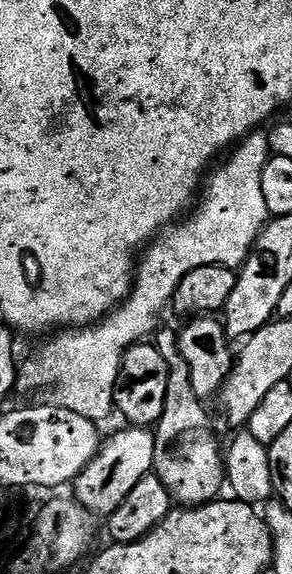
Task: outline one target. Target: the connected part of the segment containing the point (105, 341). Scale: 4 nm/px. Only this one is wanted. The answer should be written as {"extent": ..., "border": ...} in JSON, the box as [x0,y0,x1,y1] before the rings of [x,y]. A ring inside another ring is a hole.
{"extent":[16,132,272,424],"border":[[[262,132],[247,134],[233,147],[230,156],[231,158],[218,171],[215,169],[205,179],[200,201],[193,213],[181,224],[169,227],[165,233],[155,237],[145,247],[136,266],[134,289],[130,291],[129,298],[101,322],[89,328],[70,328],[65,332],[55,333],[51,337],[54,338],[51,342],[44,343],[23,366],[21,363],[17,367],[16,386],[19,391],[33,390],[35,403],[68,408],[68,412],[76,412],[95,424],[102,424],[109,414],[115,413],[114,385],[122,367],[122,357],[139,342],[149,339],[159,329],[158,313],[165,306],[169,307],[173,303],[176,288],[180,288],[180,280],[184,280],[188,272],[196,272],[196,268],[205,266],[227,266],[228,269],[237,271],[246,262],[246,257],[254,249],[254,243],[261,236],[263,228],[271,217],[268,204],[264,204],[264,188],[260,188],[266,161],[272,157],[269,137]]]}

